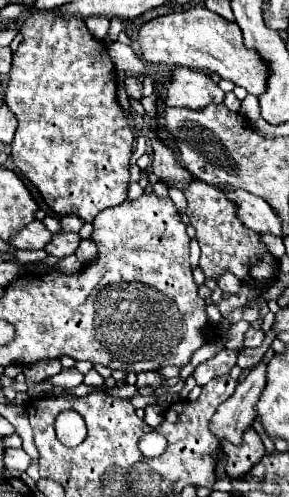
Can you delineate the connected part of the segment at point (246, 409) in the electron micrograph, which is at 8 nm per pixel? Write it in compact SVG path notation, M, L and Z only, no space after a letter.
M260 361L250 369L244 379L238 381L234 395L224 401L216 415L212 417L212 433L218 439L230 439L234 445L240 445L242 433L248 425L254 423L254 405L266 385L266 363Z

